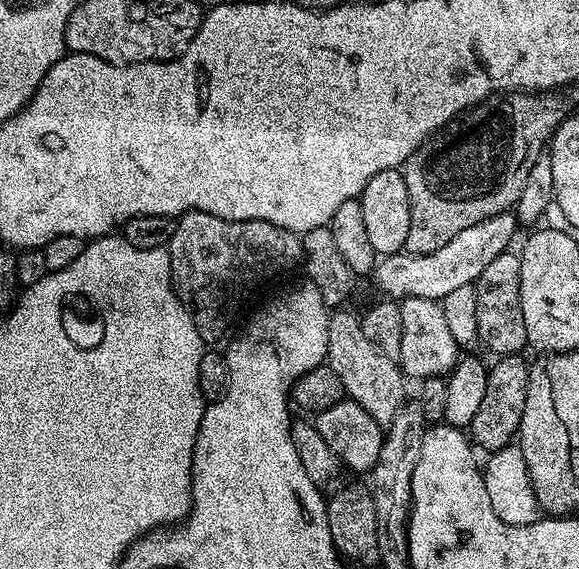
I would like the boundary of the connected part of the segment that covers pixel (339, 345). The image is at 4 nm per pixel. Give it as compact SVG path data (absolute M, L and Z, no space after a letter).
M340 308L335 311L328 319L328 357L326 365L336 373L342 380L344 385L344 393L351 401L362 404L362 408L366 408L370 412L370 416L374 416L374 420L378 420L381 424L386 424L401 410L406 401L404 395L405 375L402 373L397 359L386 356L376 347L370 340L366 340L366 335L362 332L362 324L357 315L352 315L348 308Z

